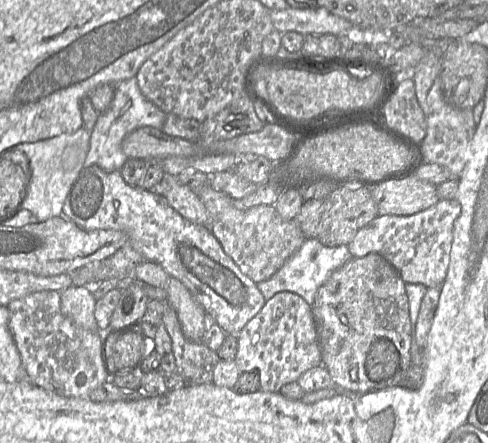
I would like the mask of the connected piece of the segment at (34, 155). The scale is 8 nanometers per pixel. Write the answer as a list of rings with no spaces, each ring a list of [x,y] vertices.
[[[80,127],[71,135],[62,134],[37,142],[21,143],[9,149],[24,155],[30,168],[30,179],[20,210],[29,210],[38,221],[62,215],[63,203],[69,189],[84,167],[90,146],[90,135],[89,130]]]

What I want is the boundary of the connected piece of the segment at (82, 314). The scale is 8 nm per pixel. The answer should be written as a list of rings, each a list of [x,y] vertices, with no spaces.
[[[70,286],[60,292],[62,314],[82,328],[99,332],[94,311],[96,297],[90,286]]]

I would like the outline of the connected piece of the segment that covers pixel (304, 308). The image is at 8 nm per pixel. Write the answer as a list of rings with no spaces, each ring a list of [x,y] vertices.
[[[280,292],[265,301],[260,311],[250,319],[237,337],[237,352],[233,360],[239,372],[254,372],[259,377],[259,390],[279,392],[285,384],[296,382],[307,370],[321,364],[321,350],[312,309],[301,297]]]

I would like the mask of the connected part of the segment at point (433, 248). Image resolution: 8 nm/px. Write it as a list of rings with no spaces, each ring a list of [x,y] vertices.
[[[456,199],[439,200],[435,205],[409,216],[382,215],[361,228],[347,245],[352,258],[375,253],[387,260],[405,283],[440,287],[450,260],[454,221],[461,213]]]

